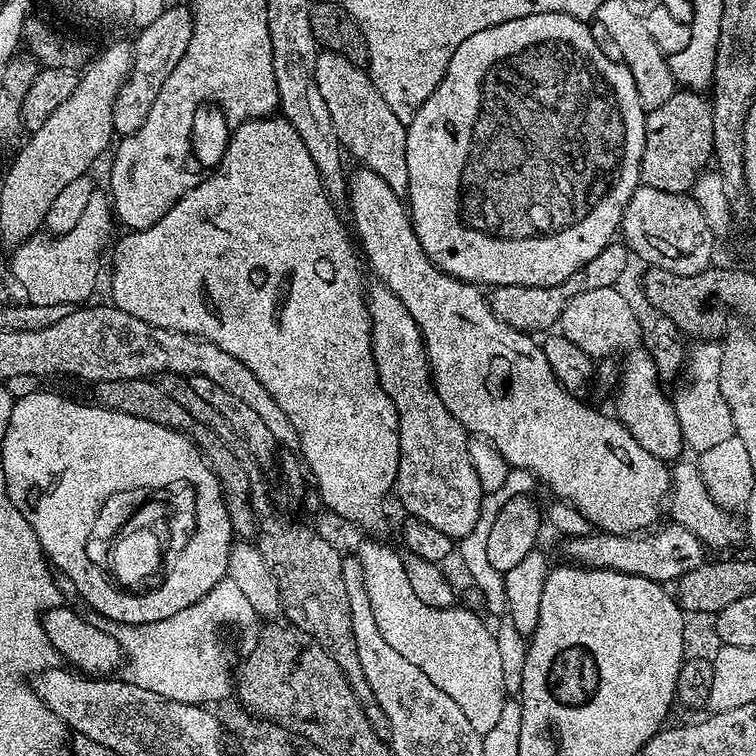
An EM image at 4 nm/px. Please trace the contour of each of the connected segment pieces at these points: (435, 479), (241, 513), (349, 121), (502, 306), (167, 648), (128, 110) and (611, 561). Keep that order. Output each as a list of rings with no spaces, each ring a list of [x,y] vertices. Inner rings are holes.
[[[376,282],[367,289],[366,303],[368,305],[368,321],[372,327],[372,358],[376,367],[376,378],[380,381],[380,388],[388,395],[390,402],[394,402],[394,410],[398,414],[398,434],[400,435],[400,461],[398,462],[398,474],[396,475],[396,487],[394,489],[395,499],[400,499],[400,504],[405,508],[405,513],[414,518],[422,518],[422,522],[426,522],[429,526],[434,526],[434,530],[442,530],[442,534],[446,534],[453,542],[459,542],[464,536],[470,534],[474,530],[475,523],[478,522],[479,512],[483,510],[482,502],[486,493],[482,490],[482,486],[478,482],[478,470],[474,470],[474,462],[470,462],[470,454],[468,453],[469,433],[464,431],[464,427],[457,422],[454,414],[450,414],[450,410],[446,410],[446,406],[442,406],[442,398],[438,398],[435,386],[432,385],[432,374],[428,371],[428,355],[424,349],[424,339],[418,330],[418,322],[414,322],[414,318],[410,318],[410,310],[406,310],[406,306],[402,306],[402,300],[395,296],[385,284]]]
[[[155,379],[101,380],[95,385],[95,388],[94,400],[100,407],[109,408],[118,414],[130,414],[133,418],[144,418],[146,422],[156,422],[158,426],[172,428],[174,431],[183,432],[185,436],[190,437],[192,443],[199,448],[204,459],[211,466],[213,474],[218,478],[226,502],[226,510],[230,514],[233,533],[241,540],[251,541],[255,537],[257,518],[254,510],[251,509],[250,481],[246,476],[246,469],[238,462],[230,447],[226,446],[226,442],[222,442],[222,438],[218,438],[218,434],[214,430],[210,430],[206,426],[202,426],[202,422],[190,418],[190,414],[186,414],[186,410],[182,406],[178,406],[178,402],[174,402],[174,398],[170,398],[170,394],[166,394],[166,390],[162,390],[162,386]]]
[[[321,51],[314,62],[314,82],[318,82],[318,91],[322,94],[322,99],[326,101],[326,107],[330,110],[330,118],[334,122],[334,130],[338,130],[340,147],[344,149],[349,157],[352,156],[357,161],[357,165],[374,170],[378,178],[404,198],[408,195],[408,177],[406,171],[406,134],[408,133],[406,125],[386,106],[386,101],[382,99],[382,94],[374,86],[371,75],[361,65],[350,62],[350,58],[342,58],[342,54]]]
[[[613,242],[608,244],[598,258],[590,258],[586,266],[582,266],[580,271],[566,278],[558,286],[543,288],[542,286],[495,286],[487,293],[486,299],[490,310],[502,322],[514,326],[520,332],[529,334],[544,334],[549,331],[551,326],[559,325],[562,310],[566,310],[566,302],[585,290],[598,290],[599,288],[615,288],[621,282],[624,271],[628,268],[630,253],[627,244],[623,242]],[[492,292],[492,293],[491,293]],[[548,328],[548,329],[547,329]]]
[[[222,579],[214,590],[202,594],[198,602],[178,610],[170,618],[149,624],[116,624],[104,616],[96,616],[95,624],[112,633],[120,643],[123,656],[122,676],[142,690],[154,690],[171,701],[216,706],[219,700],[234,692],[234,660],[228,657],[220,641],[220,628],[227,624],[257,623],[254,606],[242,595],[242,589],[233,580]]]
[[[188,6],[165,8],[162,14],[158,14],[158,18],[154,18],[154,22],[150,22],[150,26],[135,33],[137,36],[132,44],[132,69],[122,90],[118,90],[118,98],[114,102],[112,126],[121,137],[134,134],[138,126],[146,122],[146,114],[150,114],[150,106],[154,106],[158,90],[162,90],[166,78],[170,78],[174,66],[178,66],[182,54],[186,54],[191,33],[192,9]]]
[[[673,522],[666,524],[665,528],[656,526],[643,534],[610,534],[599,530],[579,534],[563,541],[564,552],[569,556],[565,557],[581,568],[605,568],[661,582],[675,582],[682,574],[690,574],[690,570],[698,570],[698,566],[706,563],[706,545],[684,526]]]

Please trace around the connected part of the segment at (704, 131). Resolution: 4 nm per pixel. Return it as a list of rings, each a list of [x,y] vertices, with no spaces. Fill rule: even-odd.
[[[678,90],[662,106],[645,115],[646,142],[642,146],[640,182],[643,187],[667,192],[691,193],[696,179],[709,167],[714,153],[712,102],[696,90]]]

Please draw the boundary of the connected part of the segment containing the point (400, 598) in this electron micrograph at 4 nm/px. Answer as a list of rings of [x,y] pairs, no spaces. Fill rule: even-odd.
[[[364,538],[360,544],[360,550],[358,550],[362,570],[365,571],[366,591],[370,596],[370,604],[373,606],[378,630],[381,631],[386,642],[398,650],[403,658],[418,666],[426,677],[440,685],[441,690],[445,691],[458,704],[459,709],[466,714],[475,730],[480,733],[490,731],[498,723],[506,699],[495,631],[491,627],[487,628],[480,621],[481,617],[477,613],[466,610],[462,606],[451,608],[426,606],[426,602],[418,599],[418,594],[414,594],[414,586],[410,586],[410,578],[406,578],[406,570],[402,566],[400,552],[380,543],[384,542],[376,538]]]

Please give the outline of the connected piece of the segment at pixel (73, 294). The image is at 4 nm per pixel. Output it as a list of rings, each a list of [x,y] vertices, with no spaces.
[[[96,190],[82,218],[78,218],[78,226],[74,226],[74,230],[64,236],[49,239],[49,244],[36,244],[37,241],[31,239],[19,245],[13,251],[16,253],[12,256],[12,276],[24,287],[28,295],[25,296],[27,303],[38,306],[80,306],[91,301],[92,291],[96,288],[96,275],[100,272],[100,255],[104,247],[106,252],[113,239],[112,224],[112,201],[103,191]]]

